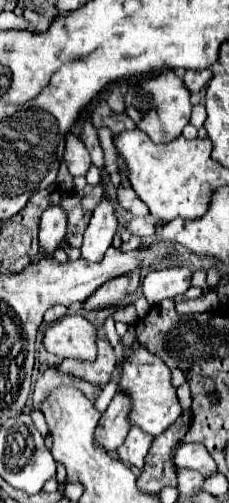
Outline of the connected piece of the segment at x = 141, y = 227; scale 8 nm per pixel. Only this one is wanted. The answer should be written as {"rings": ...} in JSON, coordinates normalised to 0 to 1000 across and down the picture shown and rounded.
{"rings":[[[651,425],[651,429],[624,429],[624,433],[581,433],[537,457],[563,457],[590,469],[668,469],[686,449],[712,449],[712,445],[729,445],[729,441],[721,437],[686,437],[677,429]]]}

